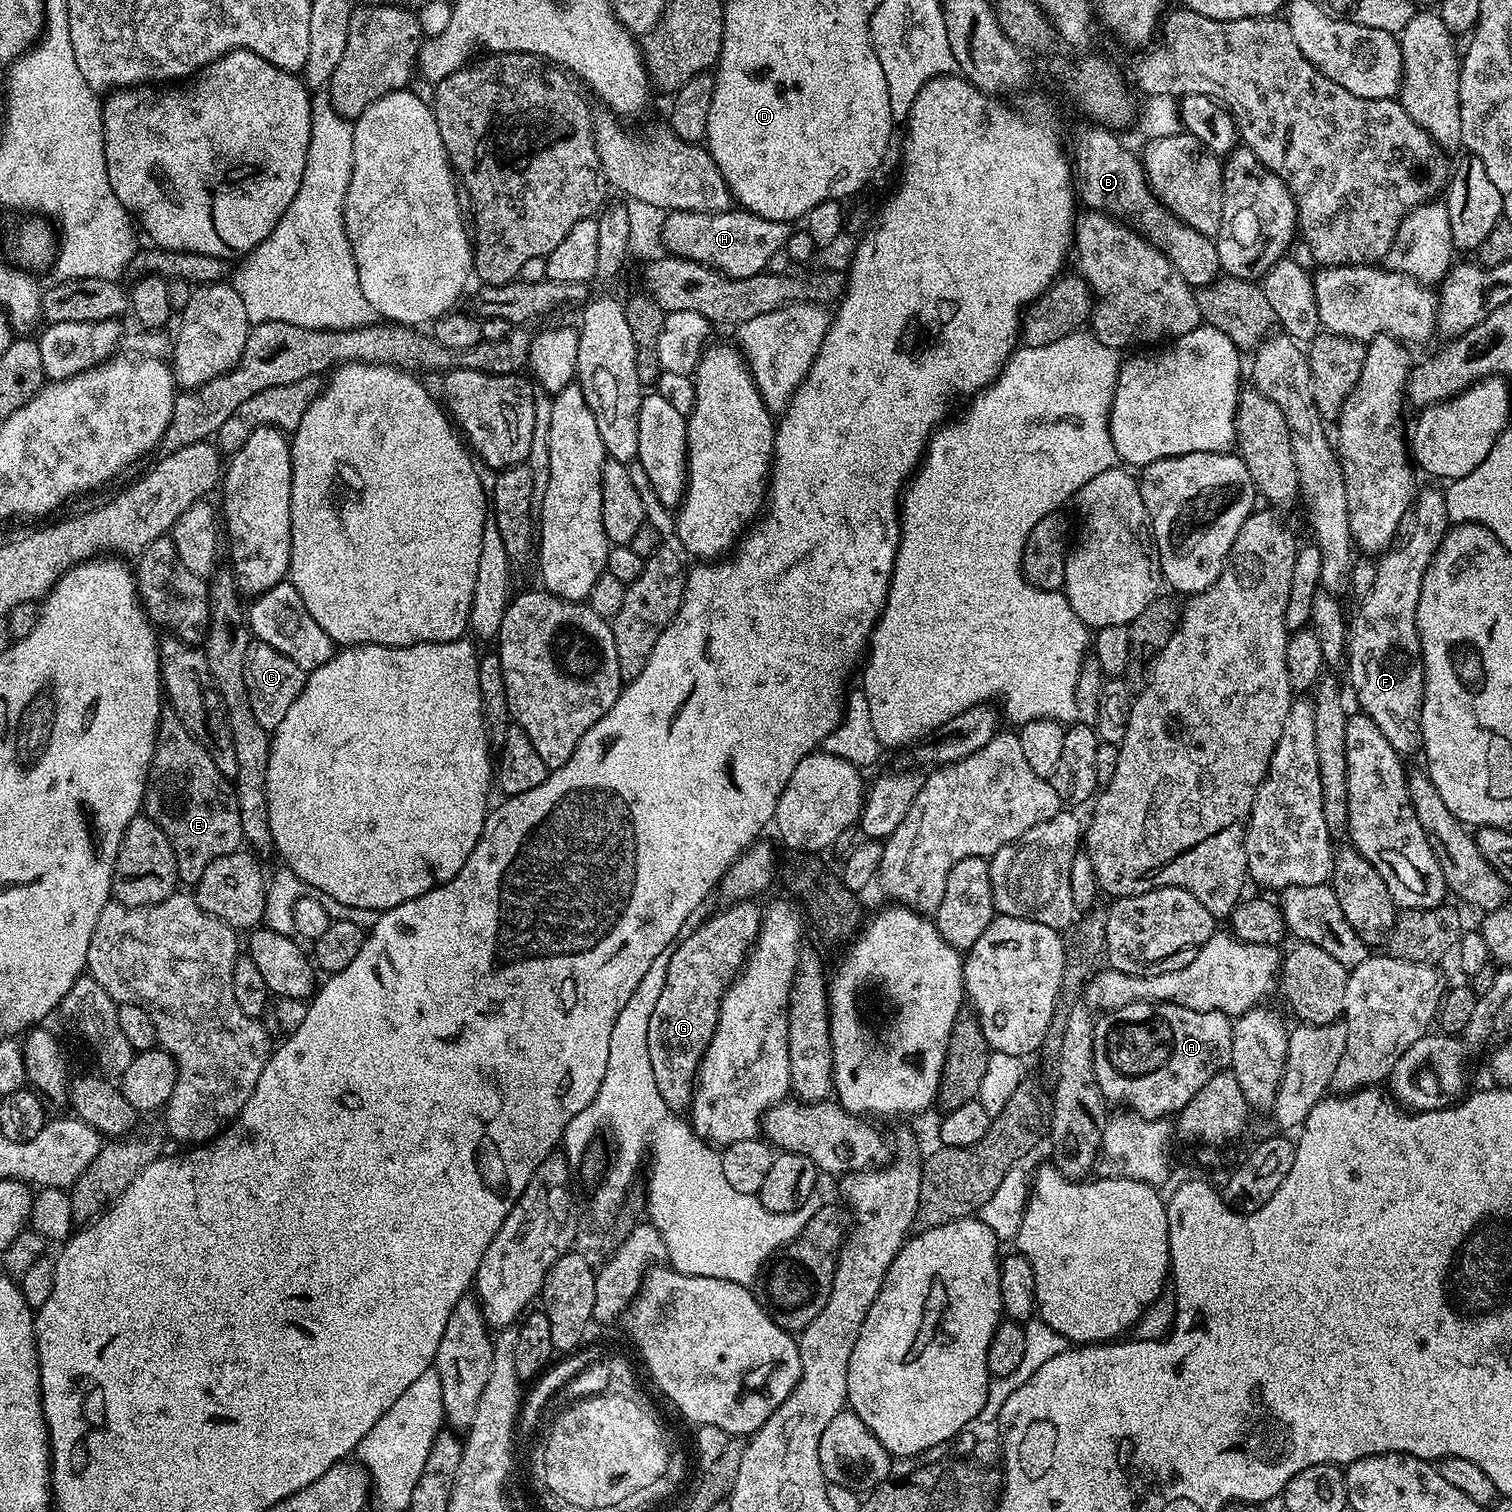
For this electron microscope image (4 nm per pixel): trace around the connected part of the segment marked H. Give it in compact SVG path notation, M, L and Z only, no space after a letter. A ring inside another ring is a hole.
M729 210L726 212L669 211L660 228L660 240L665 253L707 264L730 278L750 278L765 271L770 257L782 250L788 241L789 225L783 220L762 218L753 212Z

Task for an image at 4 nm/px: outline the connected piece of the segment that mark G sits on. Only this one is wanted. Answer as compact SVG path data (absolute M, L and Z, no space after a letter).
M751 899L741 900L728 906L725 912L710 917L701 928L694 929L692 933L689 931L671 949L667 957L666 986L662 986L662 994L658 998L658 1003L654 1005L646 1042L650 1045L650 1067L654 1070L654 1082L658 1085L658 1094L662 1094L666 1106L677 1114L683 1113L683 1108L685 1111L691 1105L692 1091L696 1089L696 1071L700 1068L700 1060L704 1056L710 1038L716 1032L720 999L733 980L740 975L740 969L743 968L748 953L755 945L761 923L761 905L756 905Z

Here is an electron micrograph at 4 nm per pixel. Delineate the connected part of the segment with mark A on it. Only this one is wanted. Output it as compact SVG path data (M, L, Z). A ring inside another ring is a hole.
M1138 1002L1114 1008L1096 1020L1094 1032L1094 1074L1109 1105L1125 1104L1125 1109L1148 1120L1158 1120L1179 1114L1214 1078L1214 1074L1225 1071L1232 1062L1233 1021L1221 1012L1186 1010L1177 1004L1151 1004Z

